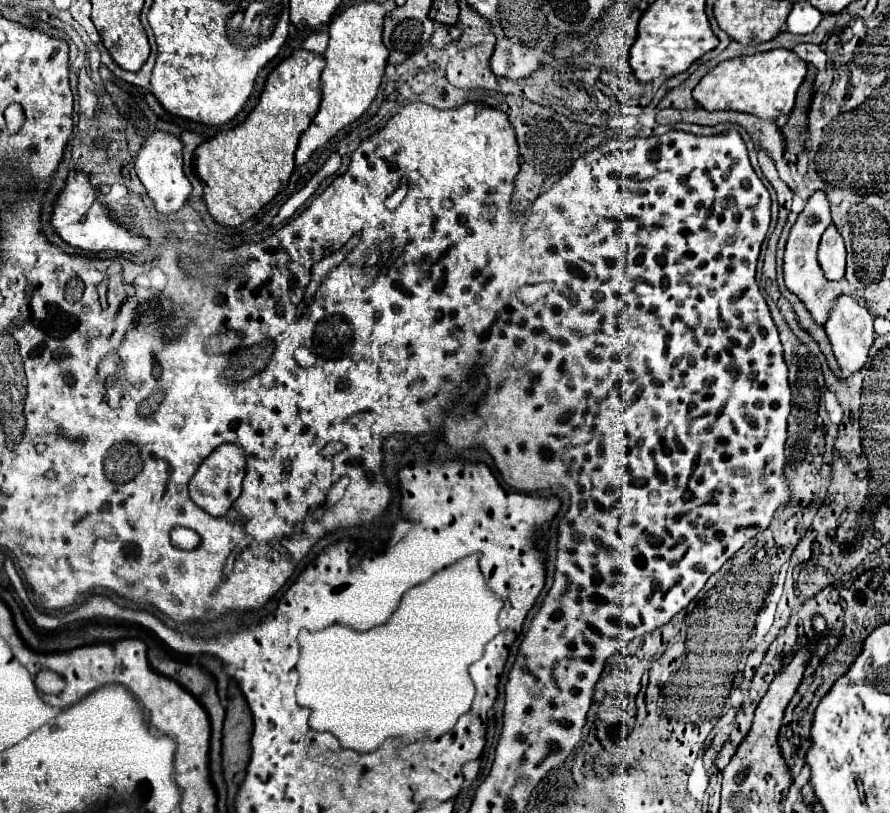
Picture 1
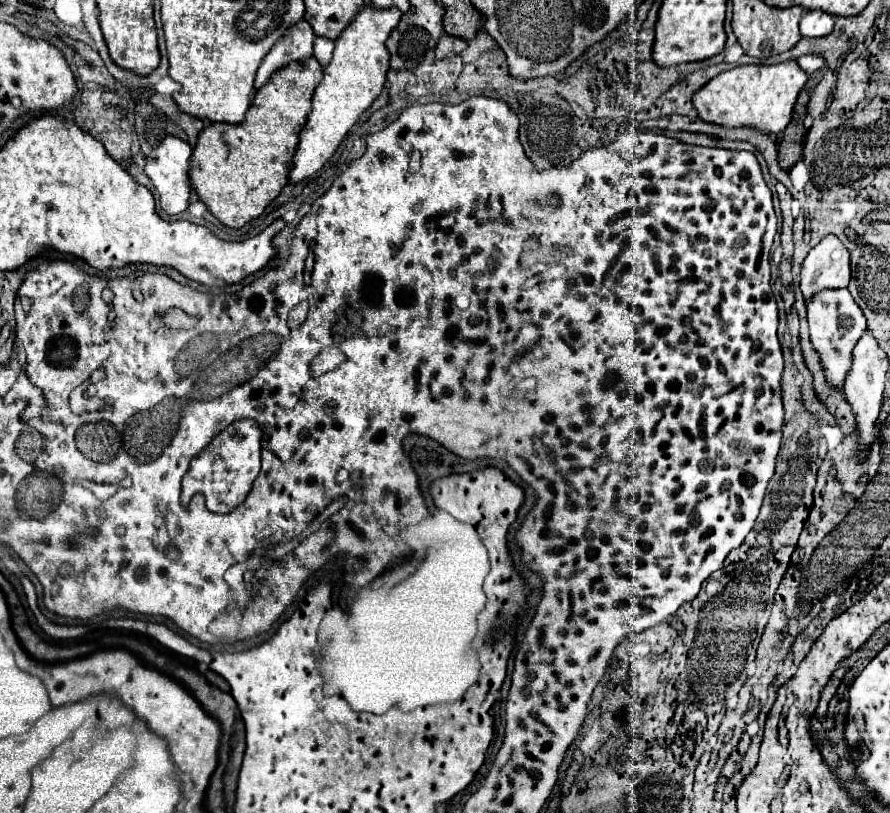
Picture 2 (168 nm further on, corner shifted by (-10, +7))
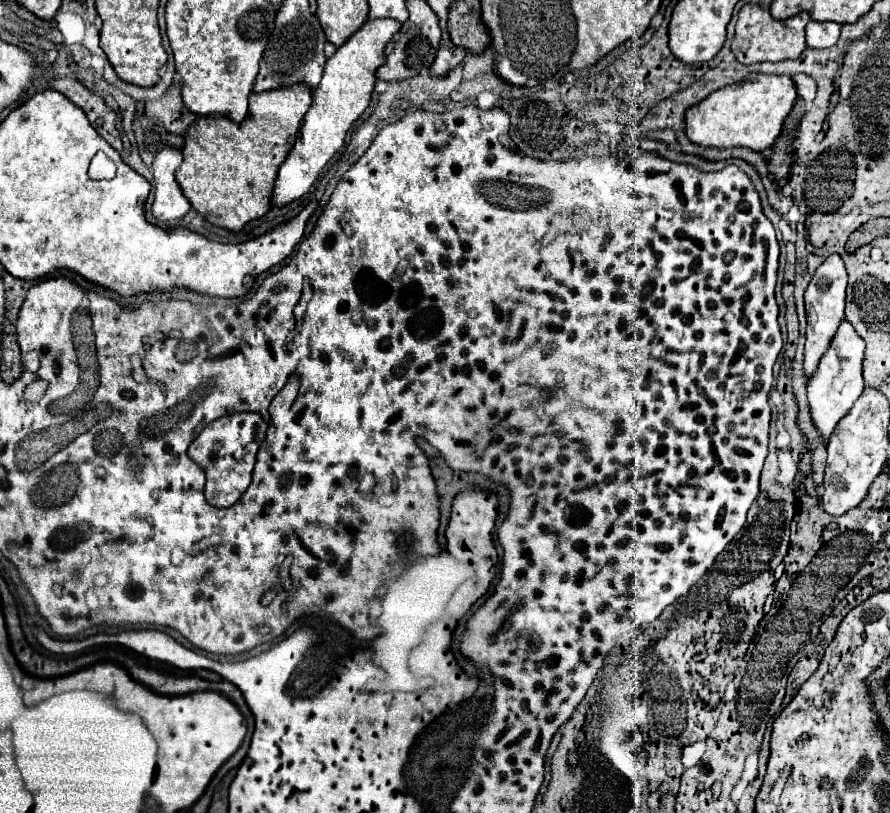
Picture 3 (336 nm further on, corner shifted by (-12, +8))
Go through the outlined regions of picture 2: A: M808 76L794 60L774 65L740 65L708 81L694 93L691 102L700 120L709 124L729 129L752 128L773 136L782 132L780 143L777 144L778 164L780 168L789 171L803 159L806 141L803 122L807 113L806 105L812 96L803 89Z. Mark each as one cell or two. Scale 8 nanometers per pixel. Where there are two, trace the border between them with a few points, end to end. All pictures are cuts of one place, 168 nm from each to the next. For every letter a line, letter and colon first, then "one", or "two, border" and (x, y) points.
A: two, border (802, 88), (794, 102), (792, 116), (782, 132)

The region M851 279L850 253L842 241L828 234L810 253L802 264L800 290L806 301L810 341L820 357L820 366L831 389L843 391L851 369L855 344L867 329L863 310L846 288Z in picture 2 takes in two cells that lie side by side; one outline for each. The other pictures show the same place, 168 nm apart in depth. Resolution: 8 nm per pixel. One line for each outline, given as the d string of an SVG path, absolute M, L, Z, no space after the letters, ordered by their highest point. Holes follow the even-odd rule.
M828 234L804 259L800 290L810 303L822 291L846 288L850 279L850 253L839 238Z
M847 288L822 291L805 305L808 311L810 341L820 357L820 366L826 376L826 382L831 389L843 391L851 369L855 344L862 339L867 329L867 320L863 310L856 304Z

